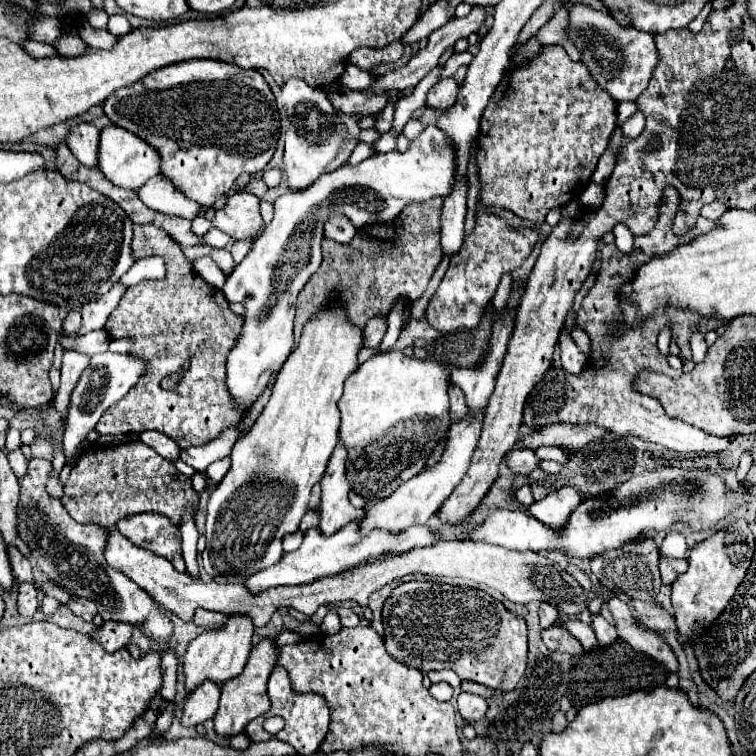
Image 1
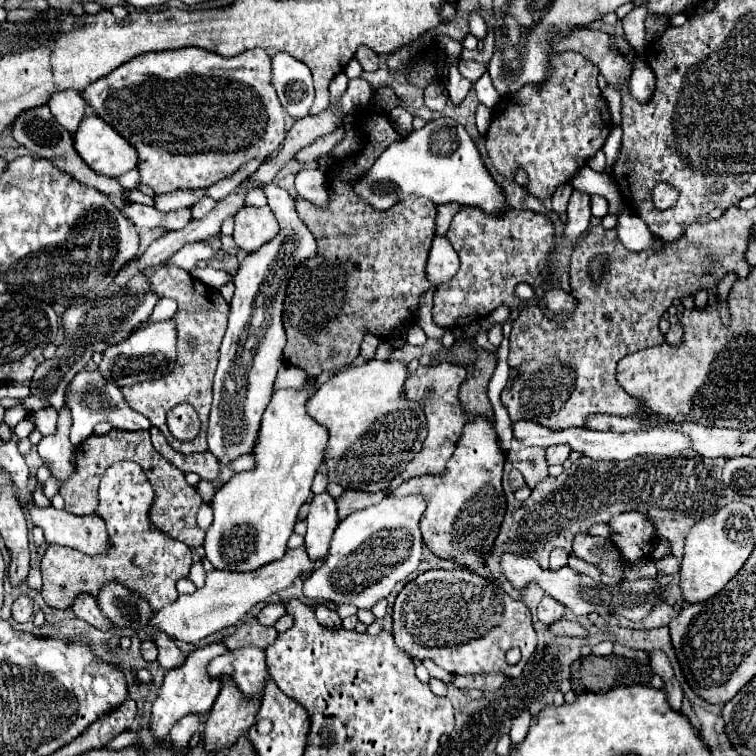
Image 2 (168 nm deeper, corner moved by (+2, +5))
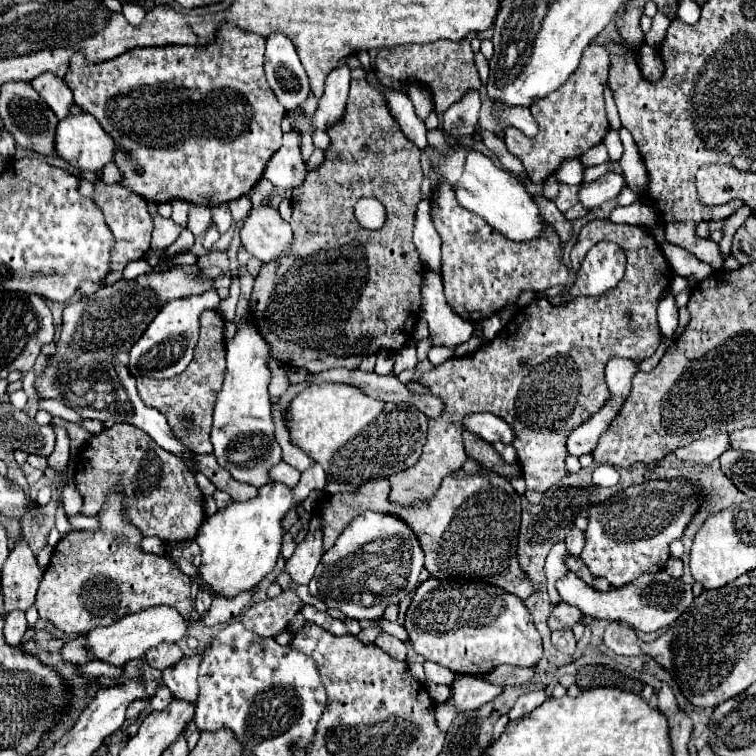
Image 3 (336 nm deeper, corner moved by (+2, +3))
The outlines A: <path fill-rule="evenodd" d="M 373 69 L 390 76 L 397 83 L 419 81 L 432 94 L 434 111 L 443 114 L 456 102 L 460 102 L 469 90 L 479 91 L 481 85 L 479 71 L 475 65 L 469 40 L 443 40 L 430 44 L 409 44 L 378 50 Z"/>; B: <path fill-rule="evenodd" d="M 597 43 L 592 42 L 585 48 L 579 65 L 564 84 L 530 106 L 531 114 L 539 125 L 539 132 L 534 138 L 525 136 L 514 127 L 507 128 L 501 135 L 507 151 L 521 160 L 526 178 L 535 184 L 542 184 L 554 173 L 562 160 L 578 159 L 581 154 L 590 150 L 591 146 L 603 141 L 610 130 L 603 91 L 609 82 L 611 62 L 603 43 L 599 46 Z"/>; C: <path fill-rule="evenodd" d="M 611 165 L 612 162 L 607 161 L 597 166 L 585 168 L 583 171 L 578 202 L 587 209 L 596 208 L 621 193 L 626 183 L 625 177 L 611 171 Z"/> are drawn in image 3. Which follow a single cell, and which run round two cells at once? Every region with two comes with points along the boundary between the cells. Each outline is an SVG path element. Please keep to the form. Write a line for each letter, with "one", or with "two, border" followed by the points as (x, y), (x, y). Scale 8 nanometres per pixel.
A: one
B: one
C: two, border (610, 171), (608, 170), (588, 183), (581, 184)

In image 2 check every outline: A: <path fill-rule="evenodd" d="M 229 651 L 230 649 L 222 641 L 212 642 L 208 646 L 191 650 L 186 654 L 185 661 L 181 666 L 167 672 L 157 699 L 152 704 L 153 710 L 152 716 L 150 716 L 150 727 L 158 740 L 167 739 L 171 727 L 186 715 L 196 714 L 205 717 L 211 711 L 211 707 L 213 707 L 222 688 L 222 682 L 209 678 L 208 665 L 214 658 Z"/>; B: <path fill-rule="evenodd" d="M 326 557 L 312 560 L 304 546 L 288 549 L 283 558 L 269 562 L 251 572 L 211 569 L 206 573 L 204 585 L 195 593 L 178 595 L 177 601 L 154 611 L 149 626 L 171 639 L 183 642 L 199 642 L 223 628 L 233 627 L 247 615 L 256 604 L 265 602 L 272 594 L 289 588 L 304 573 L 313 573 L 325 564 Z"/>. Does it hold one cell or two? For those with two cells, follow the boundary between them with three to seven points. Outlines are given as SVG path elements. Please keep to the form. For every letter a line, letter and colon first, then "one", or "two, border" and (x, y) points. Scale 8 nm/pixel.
A: one
B: one

